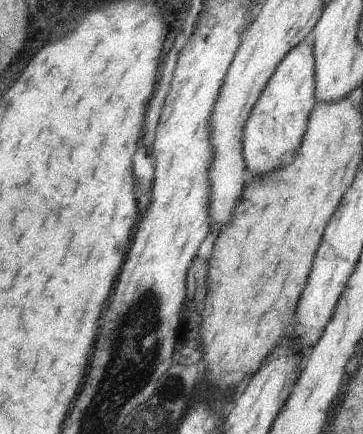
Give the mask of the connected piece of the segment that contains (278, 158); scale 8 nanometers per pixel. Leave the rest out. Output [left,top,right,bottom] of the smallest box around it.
[242,42,316,177]

